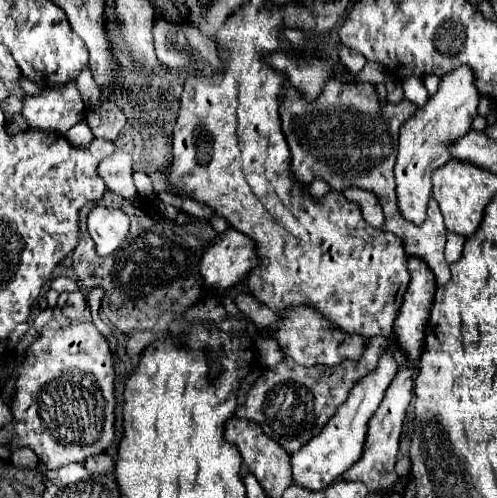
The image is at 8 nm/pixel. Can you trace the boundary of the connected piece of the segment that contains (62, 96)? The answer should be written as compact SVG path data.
M66 83L60 87L52 87L52 89L42 89L38 95L28 95L24 99L22 115L26 117L26 121L30 123L32 129L66 135L70 127L74 127L78 121L82 121L86 117L86 107L80 99L80 91L76 89L76 85Z

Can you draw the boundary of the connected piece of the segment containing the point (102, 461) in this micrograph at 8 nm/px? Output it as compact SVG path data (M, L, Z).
M100 453L100 455L94 455L94 457L88 457L84 461L84 467L88 473L94 473L94 475L100 475L100 473L110 473L114 469L114 459L108 455L108 453Z

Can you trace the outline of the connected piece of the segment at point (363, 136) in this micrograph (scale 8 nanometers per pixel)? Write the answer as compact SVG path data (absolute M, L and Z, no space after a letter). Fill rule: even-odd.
M330 77L322 89L322 93L318 95L316 101L306 101L302 97L302 93L298 89L288 89L284 99L280 101L280 117L282 117L282 133L288 141L290 147L290 157L292 157L292 173L294 177L298 177L300 183L312 183L314 179L322 179L324 183L330 185L332 191L342 193L348 187L360 187L366 189L370 193L374 193L382 205L384 211L384 225L380 227L382 231L390 231L394 235L398 235L404 241L404 247L408 251L408 255L418 255L424 257L426 263L430 263L430 269L436 275L436 283L440 285L442 281L450 279L450 269L448 263L444 261L444 245L446 245L446 225L442 219L442 213L438 209L438 203L434 199L430 199L428 203L428 217L422 225L414 225L408 223L400 213L398 213L398 205L396 205L396 195L394 195L394 161L396 161L396 143L398 143L398 129L402 127L402 123L406 119L412 117L412 113L416 111L416 105L410 103L408 99L402 99L400 103L380 103L378 99L378 91L372 83L344 83L336 77Z

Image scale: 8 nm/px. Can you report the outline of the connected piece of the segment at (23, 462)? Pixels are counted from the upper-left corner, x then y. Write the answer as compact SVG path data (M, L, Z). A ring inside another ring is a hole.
M18 449L18 451L14 451L10 455L10 461L18 469L38 469L38 465L40 465L40 461L32 453L32 449Z

